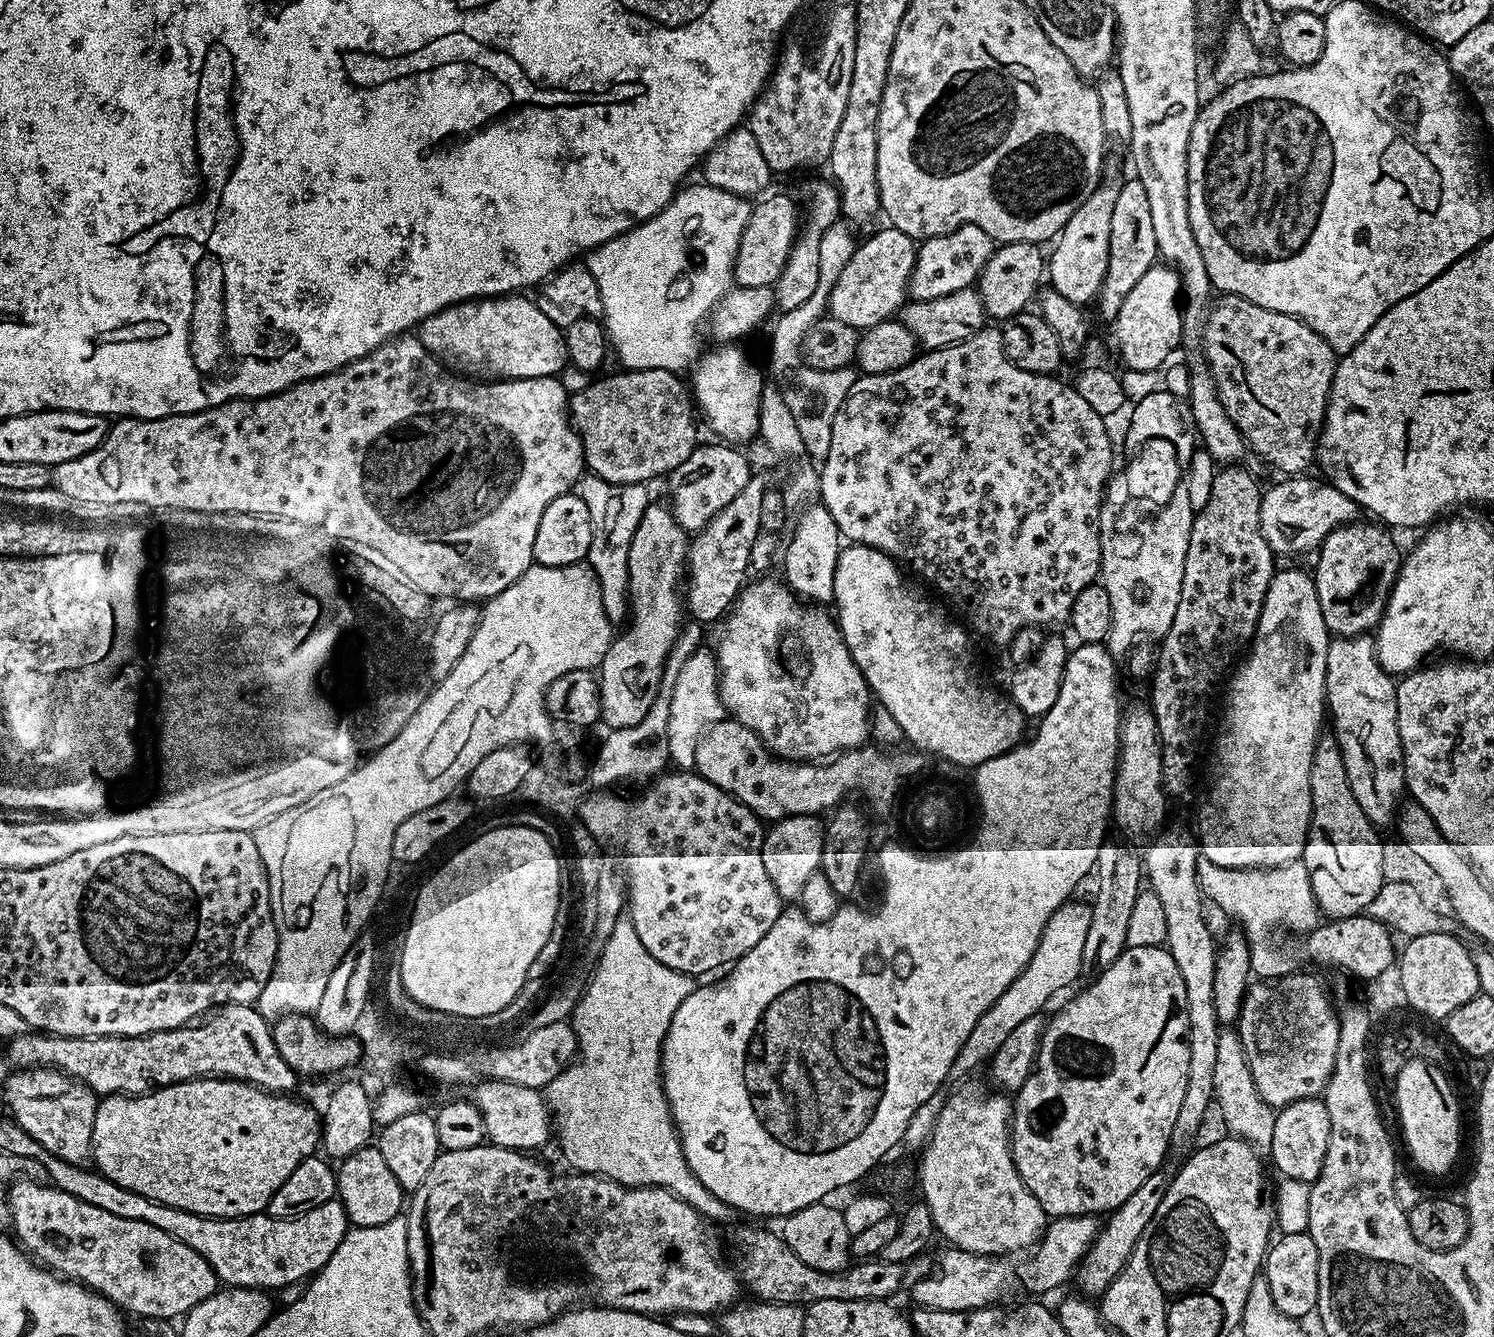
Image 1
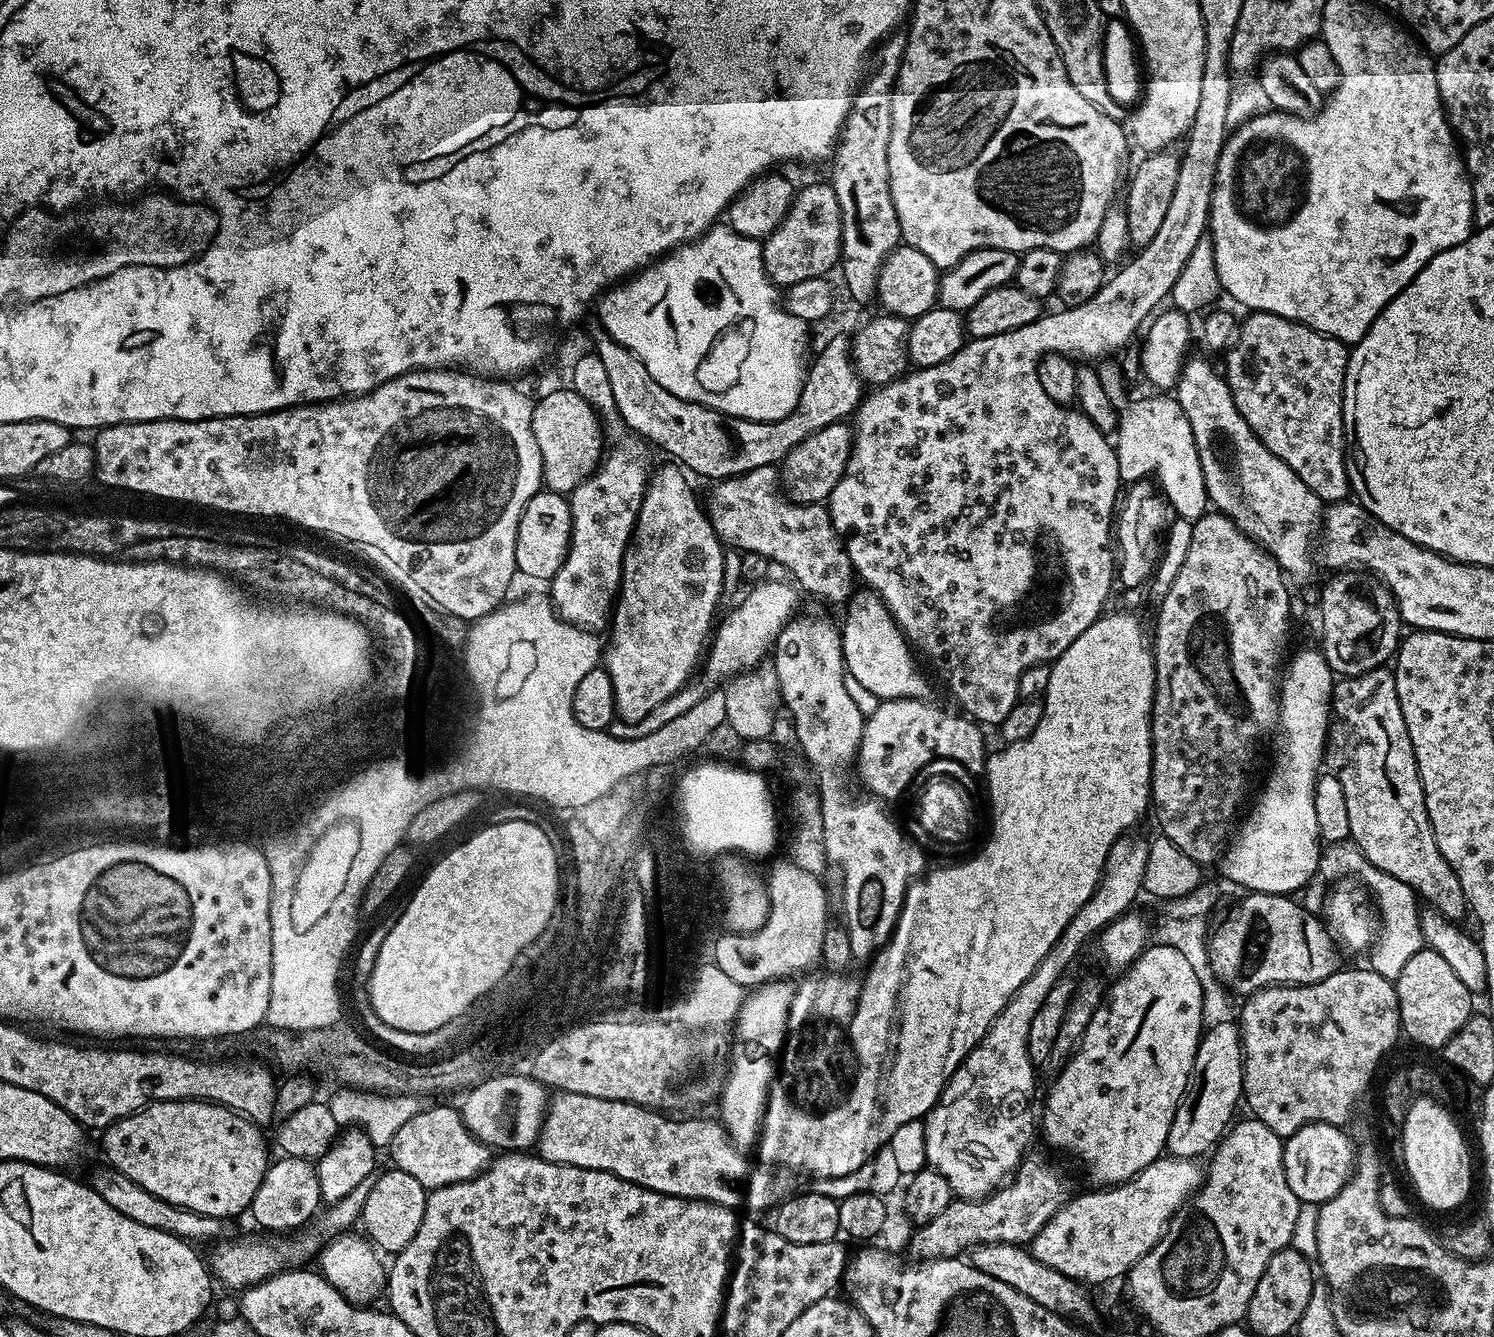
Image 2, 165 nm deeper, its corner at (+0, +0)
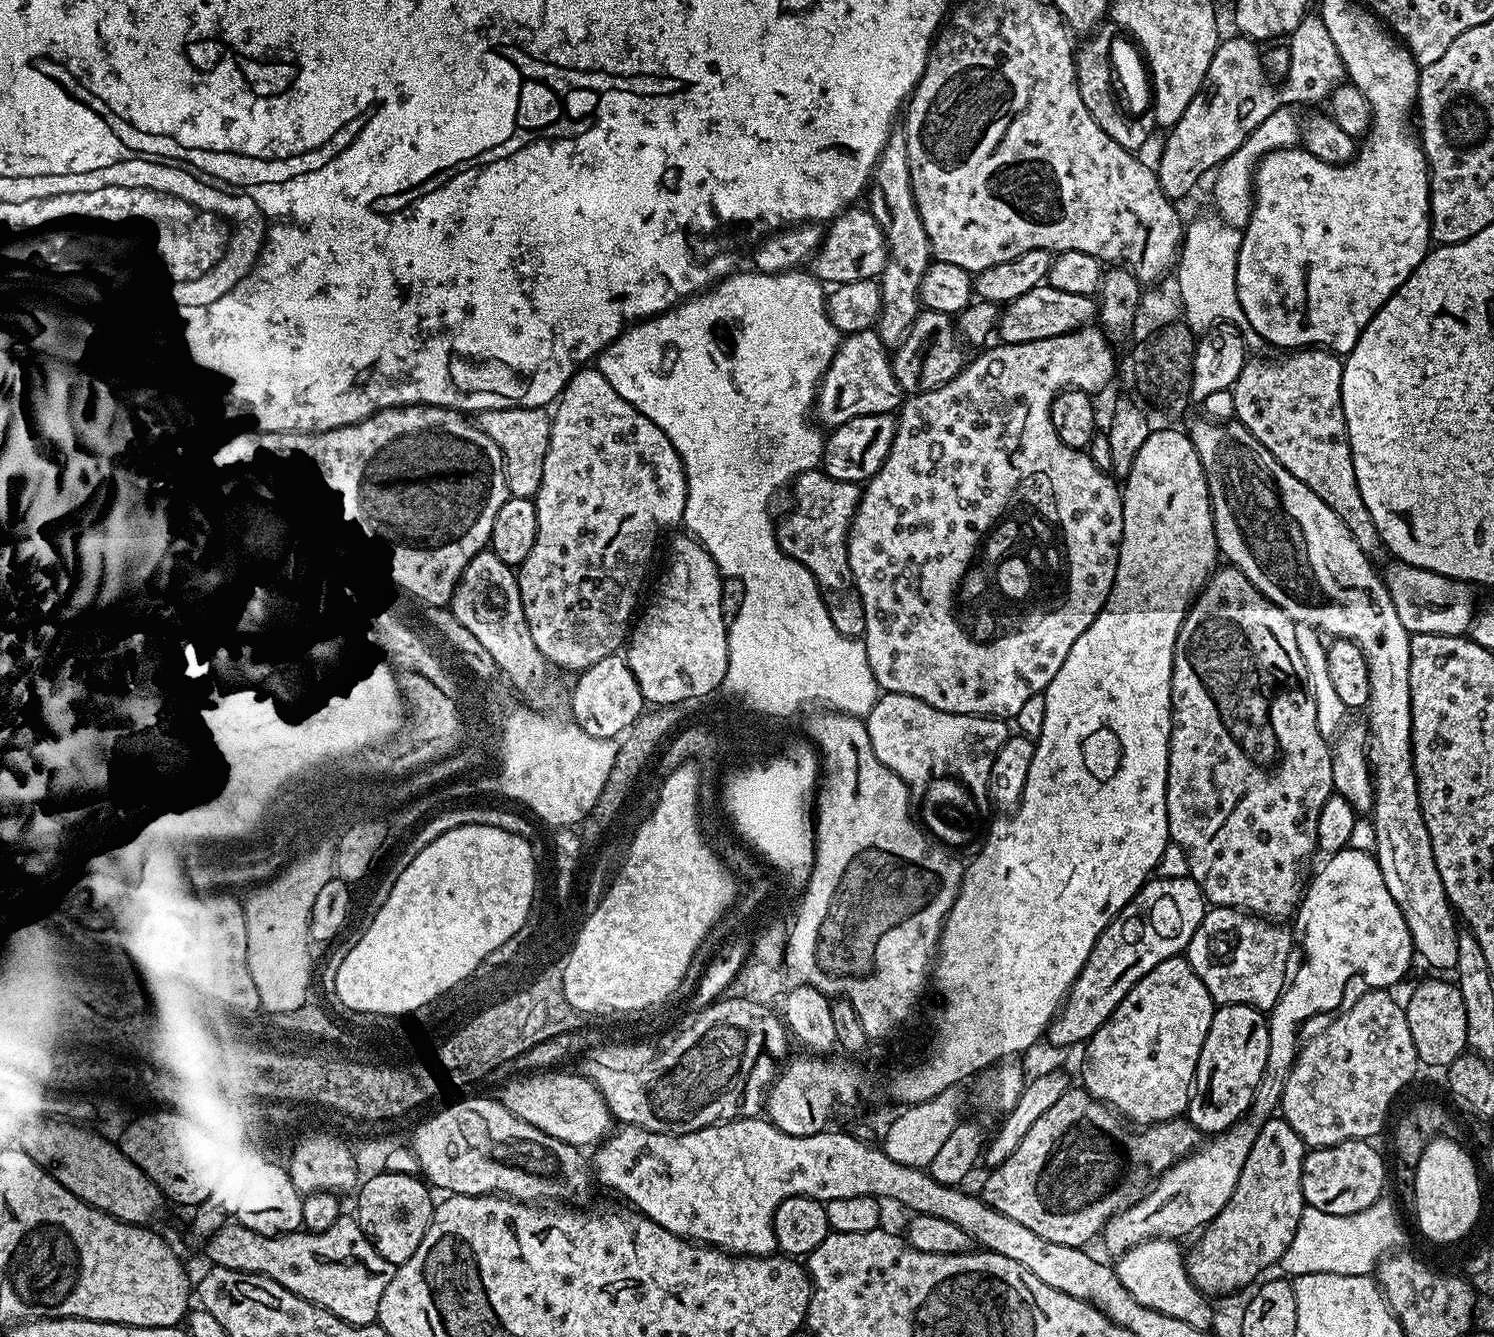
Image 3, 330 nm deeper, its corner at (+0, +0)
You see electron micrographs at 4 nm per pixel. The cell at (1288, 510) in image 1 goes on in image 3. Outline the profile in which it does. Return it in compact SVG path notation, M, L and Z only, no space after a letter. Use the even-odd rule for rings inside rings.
M1392 562L1388 569L1383 570L1382 579L1394 602L1394 610L1398 610L1402 626L1406 626L1410 634L1463 636L1471 629L1472 617L1478 611L1478 603L1472 597L1473 585L1399 562Z

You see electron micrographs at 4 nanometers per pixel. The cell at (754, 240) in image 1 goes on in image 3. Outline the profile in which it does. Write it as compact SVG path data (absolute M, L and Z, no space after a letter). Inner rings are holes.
M856 203L845 205L827 217L821 244L802 266L802 271L821 286L869 279L882 264L882 233L867 207Z

